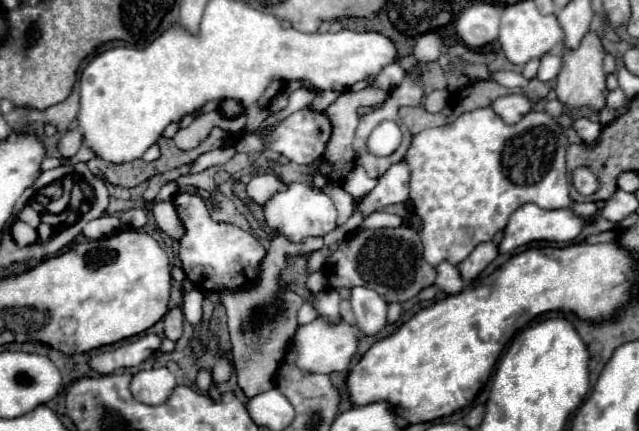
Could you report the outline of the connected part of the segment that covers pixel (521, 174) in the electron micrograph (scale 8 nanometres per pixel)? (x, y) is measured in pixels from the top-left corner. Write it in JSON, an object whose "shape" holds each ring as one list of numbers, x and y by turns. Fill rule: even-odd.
{"shape":[[489,107,463,113,451,125,425,129,413,135,405,159,411,171,411,201,423,221,423,229,419,233,423,259,431,267,437,267,443,261,459,265,479,243,491,241,491,237,505,227,509,215,525,203,535,203,541,209,571,209,583,219,593,217,597,213,595,203,577,203,569,197,565,171,567,145,565,129,559,127,555,117,545,111,531,111,517,125,505,125]]}

